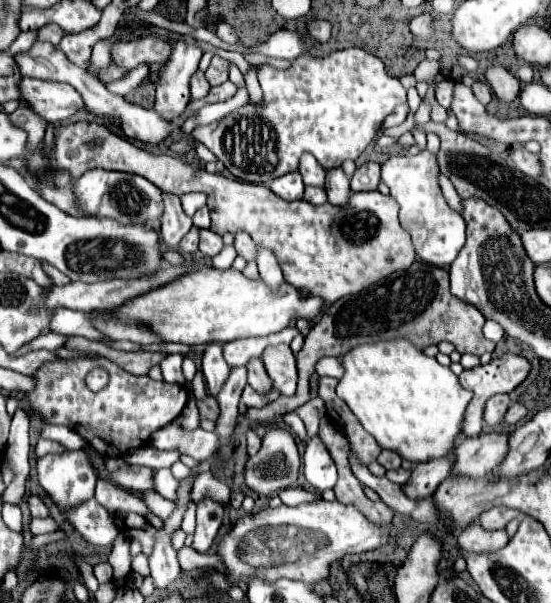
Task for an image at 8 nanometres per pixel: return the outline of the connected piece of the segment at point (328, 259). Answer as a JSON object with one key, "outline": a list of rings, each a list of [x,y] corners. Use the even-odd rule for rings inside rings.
{"outline":[[[67,124],[55,132],[55,140],[57,168],[69,170],[73,178],[79,178],[87,170],[103,168],[139,174],[157,188],[177,196],[187,192],[205,192],[213,232],[219,236],[225,232],[247,232],[257,246],[269,248],[277,256],[289,284],[307,288],[315,296],[321,296],[325,304],[357,294],[397,270],[407,270],[415,260],[411,236],[403,230],[397,218],[397,202],[377,190],[353,192],[347,206],[313,206],[305,200],[287,202],[263,184],[229,180],[221,174],[195,170],[181,158],[139,150],[125,138],[109,132],[103,124]]]}

